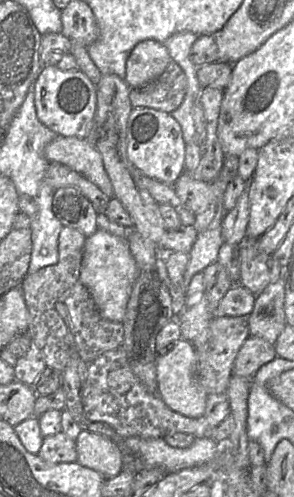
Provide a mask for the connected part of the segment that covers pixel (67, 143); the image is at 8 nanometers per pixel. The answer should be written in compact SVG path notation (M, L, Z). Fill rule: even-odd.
M57 135L44 149L49 162L57 162L86 177L112 198L113 187L104 169L100 153L86 138Z

